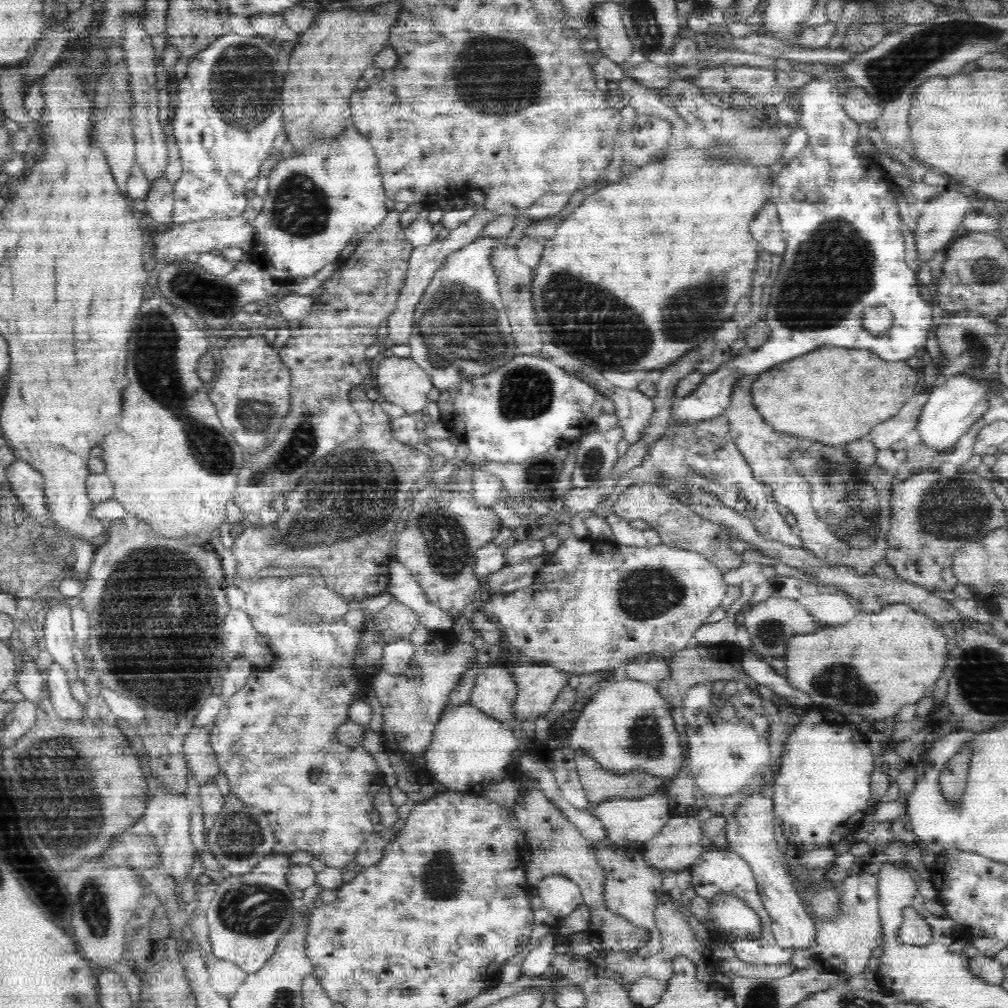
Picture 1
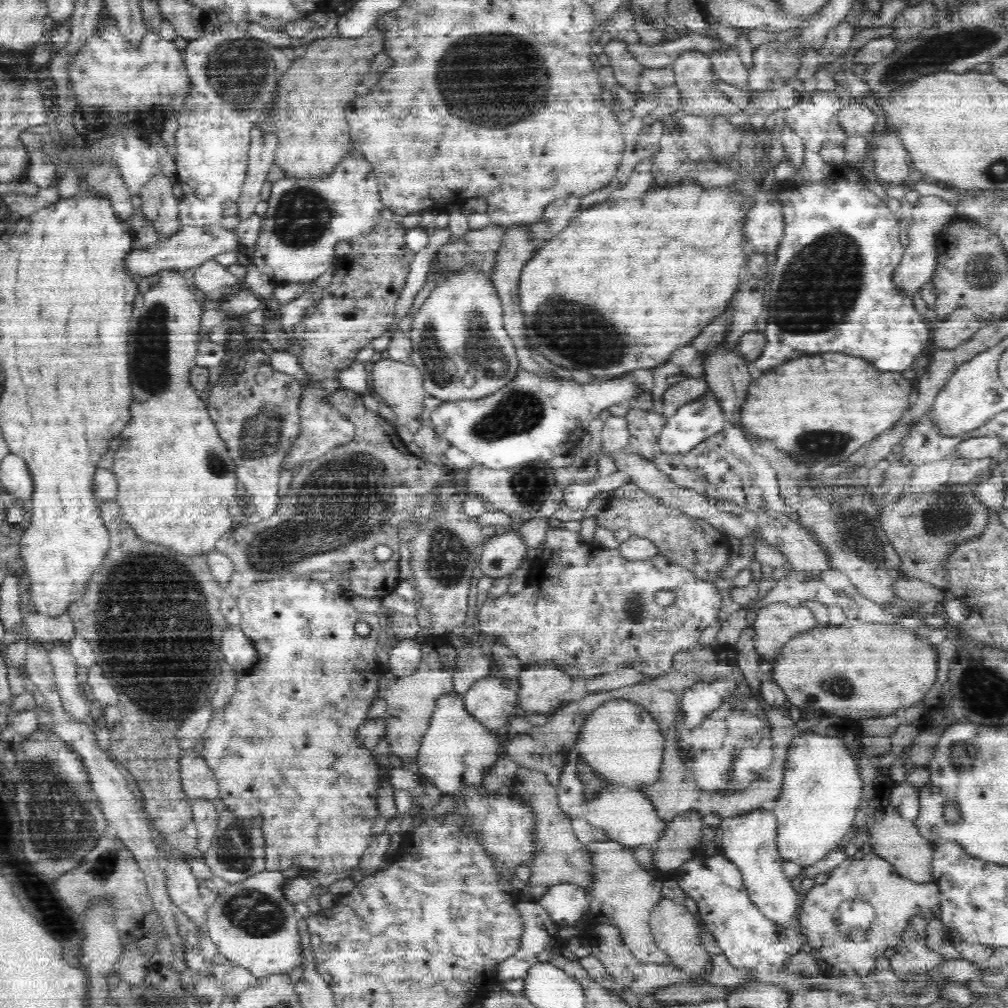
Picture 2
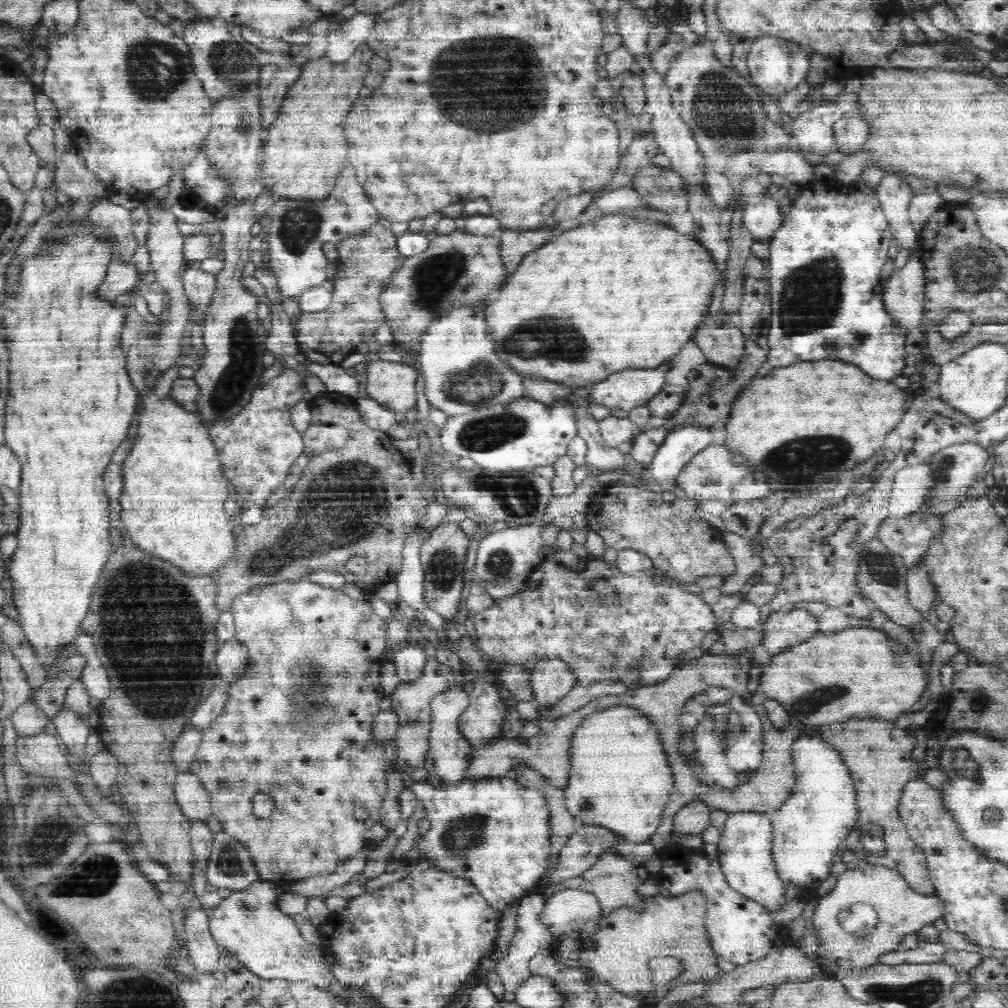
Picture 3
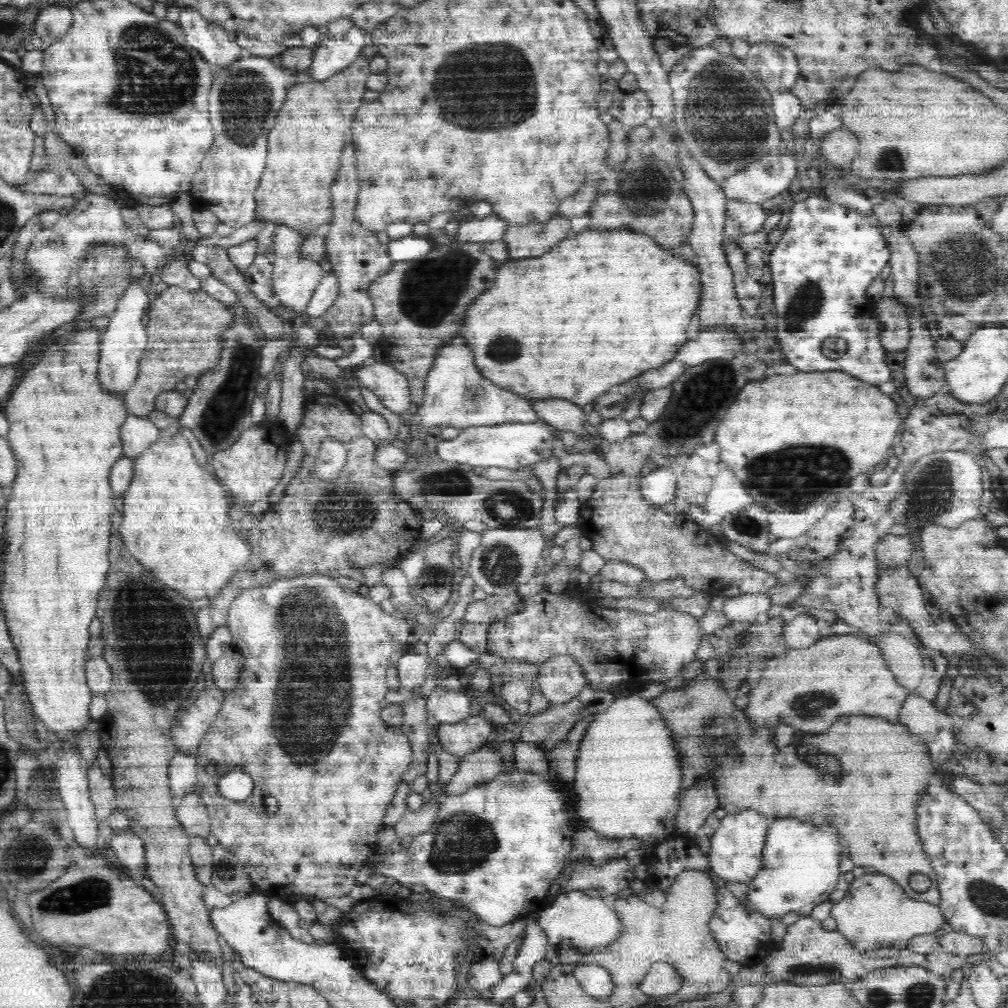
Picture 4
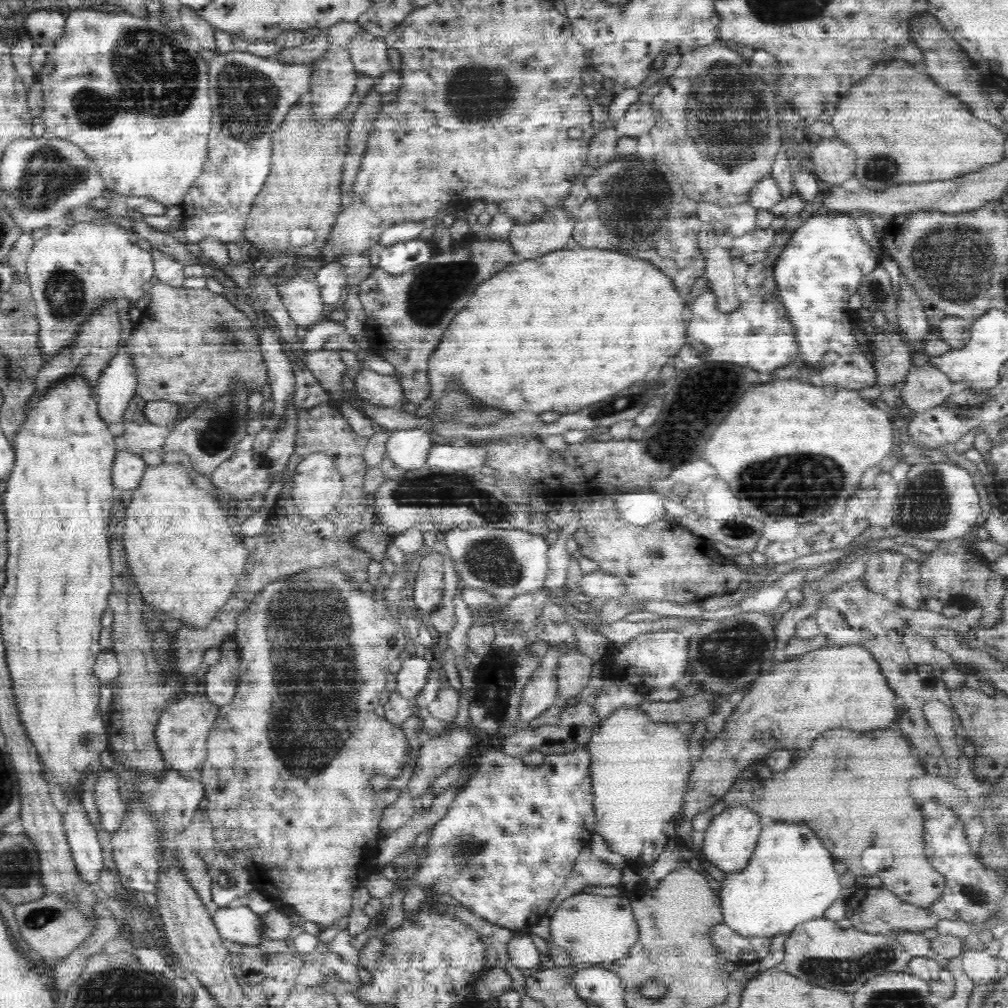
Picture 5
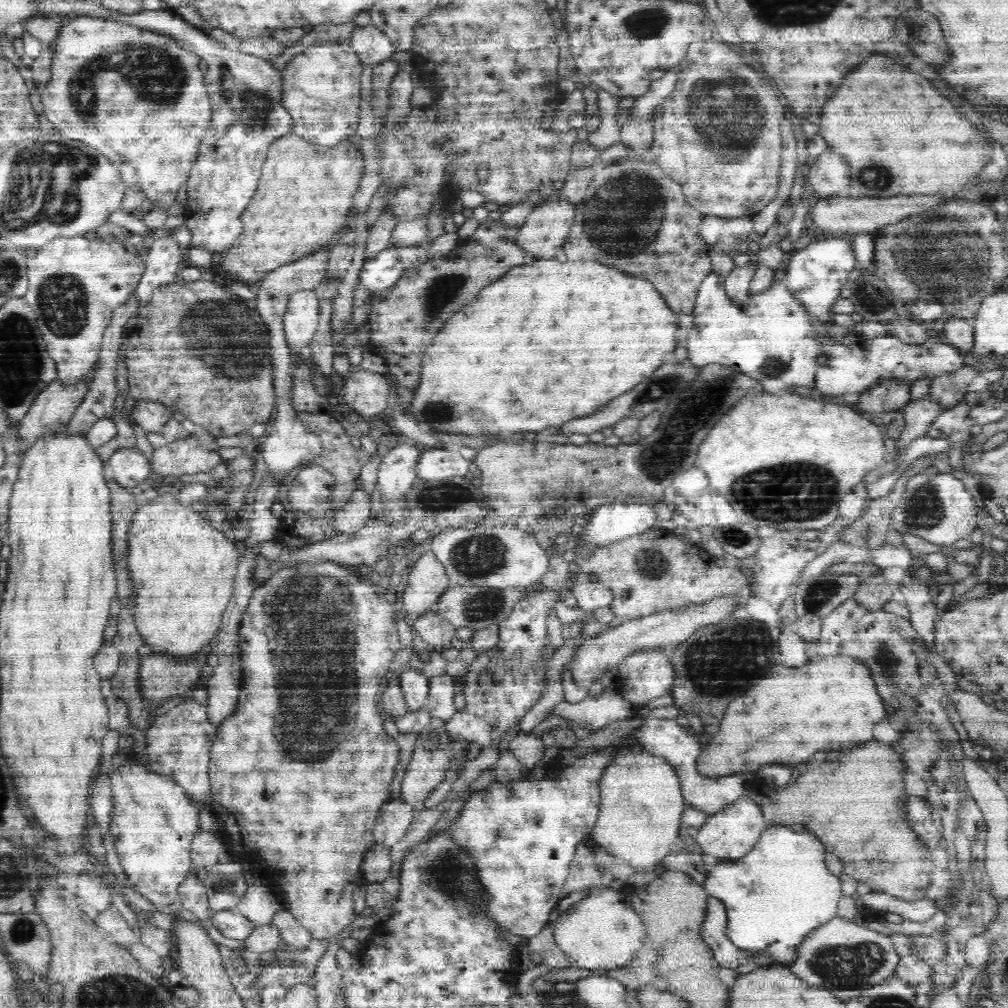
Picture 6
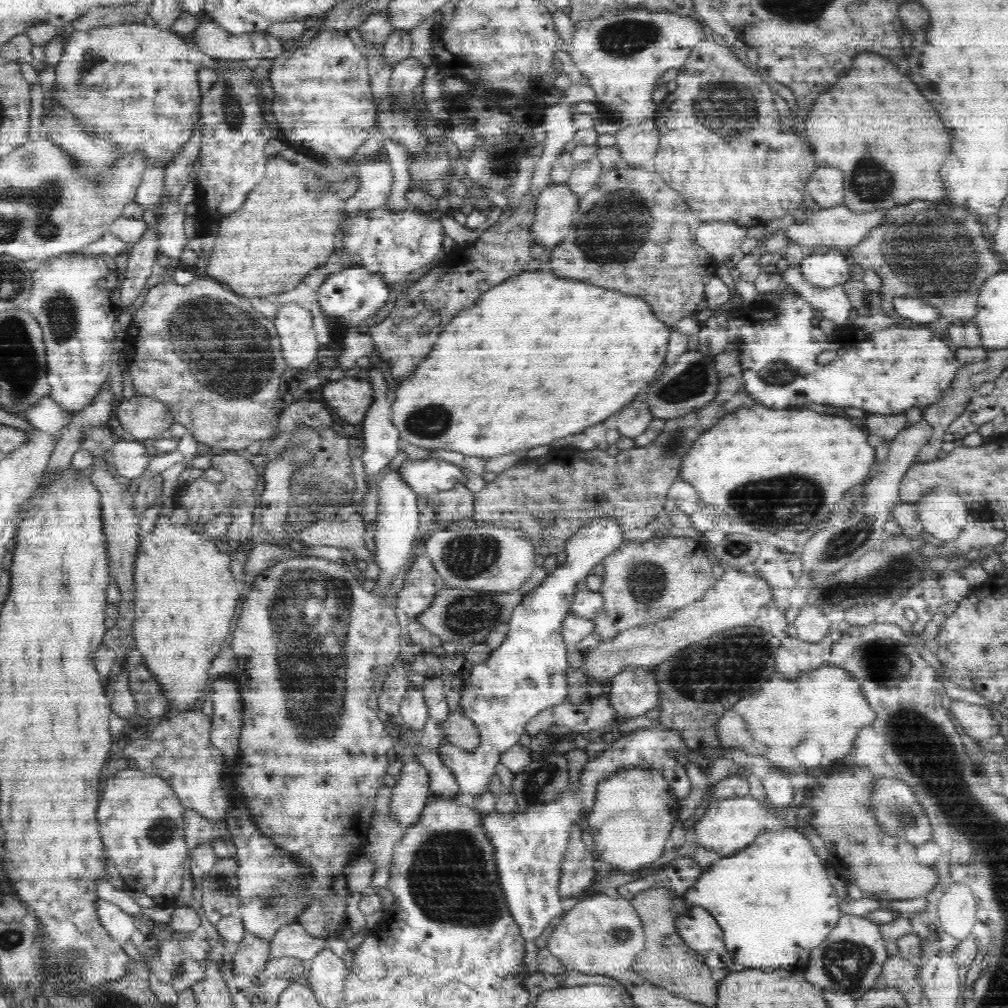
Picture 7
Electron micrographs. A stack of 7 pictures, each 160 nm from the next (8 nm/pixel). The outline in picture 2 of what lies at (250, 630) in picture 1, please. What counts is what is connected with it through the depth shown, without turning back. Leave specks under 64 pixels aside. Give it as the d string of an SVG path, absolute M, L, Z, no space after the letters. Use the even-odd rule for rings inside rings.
M229 624L223 629L220 650L222 658L231 666L231 670L244 670L258 662L255 642L252 642L239 624Z

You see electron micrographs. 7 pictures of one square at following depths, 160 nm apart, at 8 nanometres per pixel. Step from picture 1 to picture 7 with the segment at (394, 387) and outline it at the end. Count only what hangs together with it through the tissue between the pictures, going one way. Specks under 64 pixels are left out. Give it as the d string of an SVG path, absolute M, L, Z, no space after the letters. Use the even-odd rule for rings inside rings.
M344 377L327 384L322 392L327 406L349 424L361 424L376 402L376 385L370 379Z

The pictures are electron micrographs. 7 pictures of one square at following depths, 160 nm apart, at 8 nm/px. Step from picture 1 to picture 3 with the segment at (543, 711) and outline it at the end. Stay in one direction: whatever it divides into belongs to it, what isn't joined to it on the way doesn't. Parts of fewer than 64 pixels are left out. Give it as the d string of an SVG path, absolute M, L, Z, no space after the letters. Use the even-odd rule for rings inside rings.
M558 658L539 660L529 671L532 700L540 708L554 706L576 683L576 676L570 674L568 665Z

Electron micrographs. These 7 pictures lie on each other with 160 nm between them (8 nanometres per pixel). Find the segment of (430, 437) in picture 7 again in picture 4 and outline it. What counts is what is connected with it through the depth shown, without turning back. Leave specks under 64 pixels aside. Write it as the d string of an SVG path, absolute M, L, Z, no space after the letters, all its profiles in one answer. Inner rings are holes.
M589 227L578 234L570 234L556 243L547 254L538 257L510 260L498 274L496 284L488 288L482 296L472 305L465 324L468 330L464 332L467 341L476 350L476 360L483 375L494 380L496 385L524 395L530 399L538 398L564 398L585 405L600 397L606 391L611 391L615 386L626 383L629 379L642 374L652 368L662 366L664 362L672 360L678 350L688 342L686 338L686 326L690 324L692 317L701 303L702 297L702 273L700 265L676 256L676 252L664 250L652 236L632 230L614 230L614 228Z

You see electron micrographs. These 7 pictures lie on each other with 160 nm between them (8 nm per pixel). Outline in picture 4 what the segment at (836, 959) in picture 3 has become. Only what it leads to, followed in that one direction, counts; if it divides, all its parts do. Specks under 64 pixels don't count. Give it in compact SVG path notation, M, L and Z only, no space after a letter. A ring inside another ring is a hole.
M880 872L877 874L864 874L864 876L854 877L849 883L850 888L846 890L844 898L838 900L836 904L832 902L830 908L830 918L836 922L836 931L842 935L842 939L850 945L852 951L864 953L881 948L899 948L908 946L910 938L916 934L930 934L940 929L942 924L947 922L944 918L940 905L932 904L924 900L918 901L910 898L906 891L890 876Z

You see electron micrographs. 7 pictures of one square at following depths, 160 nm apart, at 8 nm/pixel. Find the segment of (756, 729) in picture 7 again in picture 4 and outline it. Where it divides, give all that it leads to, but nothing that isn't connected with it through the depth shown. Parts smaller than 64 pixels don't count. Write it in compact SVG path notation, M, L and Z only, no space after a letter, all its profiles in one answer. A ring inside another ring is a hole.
M860 633L838 634L821 637L808 648L790 649L782 656L768 659L758 684L749 692L749 703L745 712L757 725L774 726L778 718L781 718L804 732L824 732L842 714L872 715L885 718L891 723L898 723L903 704L910 693L911 690L902 686L895 674L888 670L875 644L868 642ZM700 781L679 798L675 829L692 836L707 824L707 818L719 808L715 788L708 781Z

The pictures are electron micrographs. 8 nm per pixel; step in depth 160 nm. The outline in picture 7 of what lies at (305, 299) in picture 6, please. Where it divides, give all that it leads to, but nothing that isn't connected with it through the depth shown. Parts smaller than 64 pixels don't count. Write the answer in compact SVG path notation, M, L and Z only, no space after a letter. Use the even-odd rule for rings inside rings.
M294 301L281 304L273 322L287 365L306 369L322 348L316 337L311 310L306 310Z

